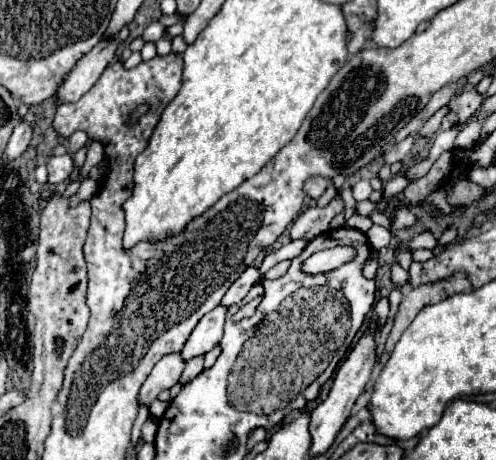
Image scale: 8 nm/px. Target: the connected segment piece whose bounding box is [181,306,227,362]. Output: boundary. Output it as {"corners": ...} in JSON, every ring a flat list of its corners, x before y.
{"corners":[[217,306,215,310,207,312,199,324,195,326,195,330,191,332,187,344,181,350,183,360,191,360,195,356,205,356,209,350,213,350,223,336,223,322,225,322,225,306]]}

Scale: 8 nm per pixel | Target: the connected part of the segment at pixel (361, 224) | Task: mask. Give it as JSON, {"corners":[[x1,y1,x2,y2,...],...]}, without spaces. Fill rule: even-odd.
{"corners":[[353,214,349,220,347,220,347,228,357,228,361,232,367,232,369,228,373,226,373,222,365,216,359,216,359,214]]}

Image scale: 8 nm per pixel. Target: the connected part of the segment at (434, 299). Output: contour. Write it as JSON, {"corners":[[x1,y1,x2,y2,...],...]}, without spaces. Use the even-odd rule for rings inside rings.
{"corners":[[461,274,453,276,451,280,441,280,441,282,435,282,435,284,427,284,427,286,419,286,419,288,409,290,403,296,403,300,399,304,399,310,395,314,395,324,393,324,391,334,387,338,385,352,387,354,393,352,397,340,405,332,405,328,413,322,413,318,423,310,423,306,437,304,441,300,447,300,449,296,455,296,455,294,461,294,461,292,469,292,469,290,471,290,471,284]]}

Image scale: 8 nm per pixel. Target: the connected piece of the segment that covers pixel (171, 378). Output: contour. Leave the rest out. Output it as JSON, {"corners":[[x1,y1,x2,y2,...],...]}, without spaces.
{"corners":[[179,354,163,356,155,364,155,368,151,370,145,384,139,390,139,406,151,406,151,402,157,400,161,390,169,390,171,386,175,386,183,368,185,368,185,362,181,360]]}

